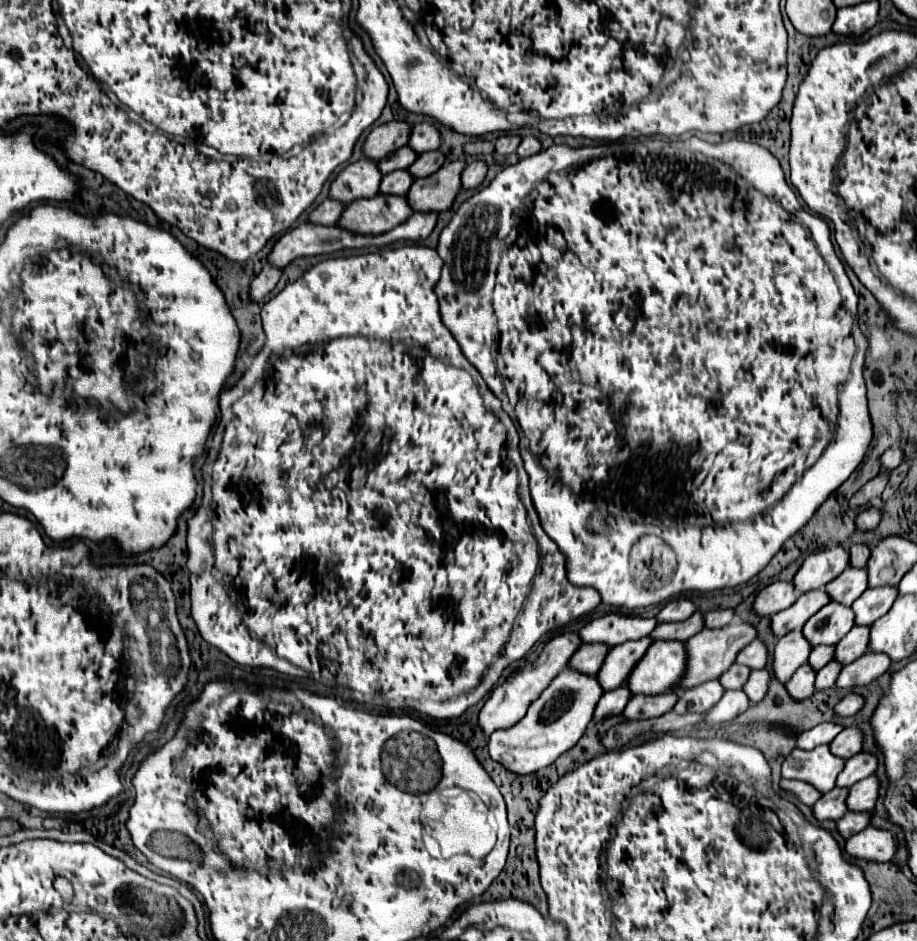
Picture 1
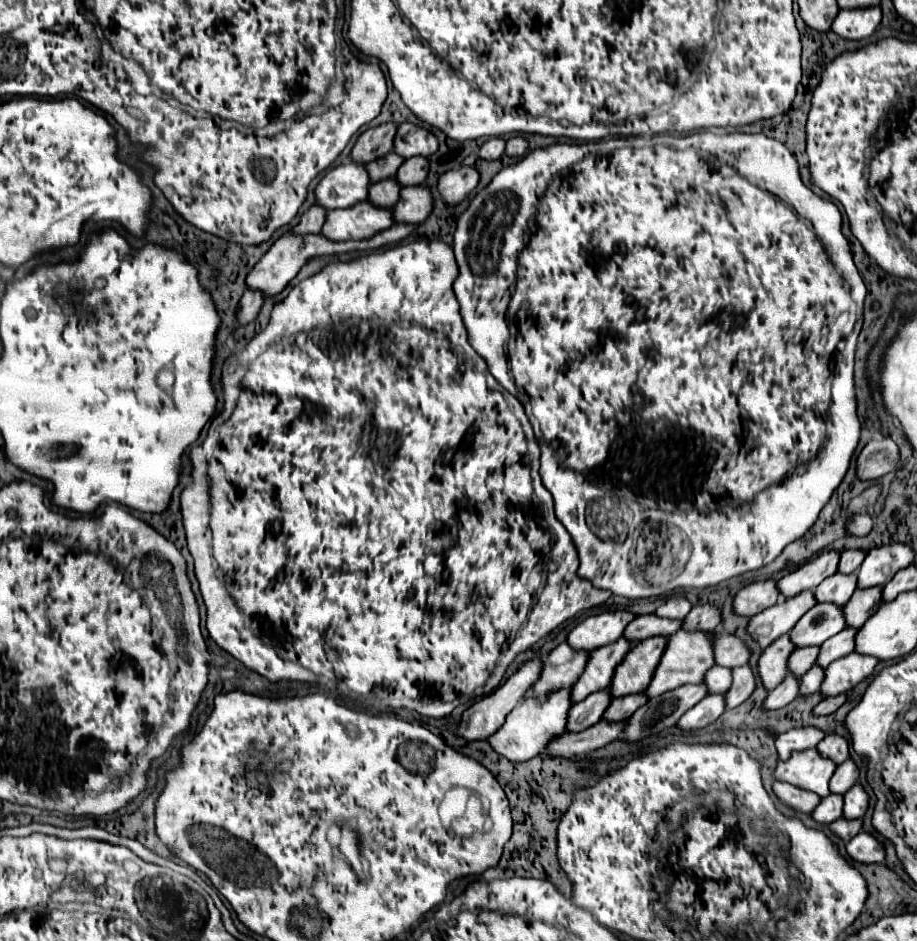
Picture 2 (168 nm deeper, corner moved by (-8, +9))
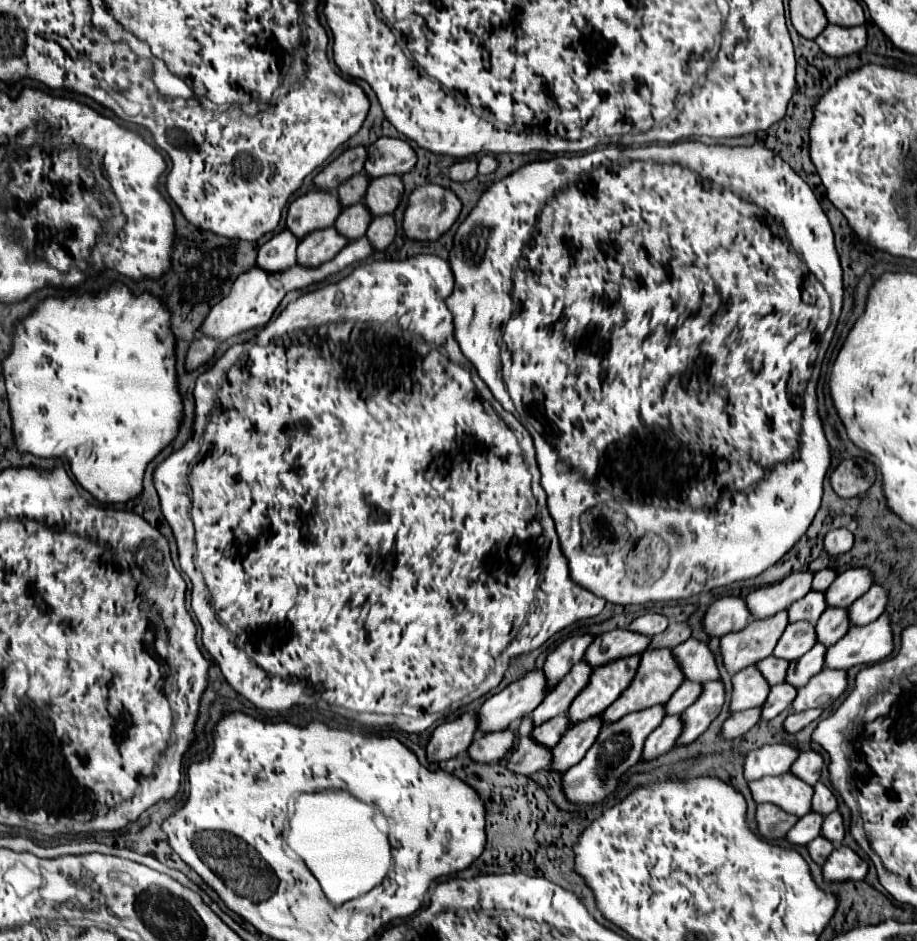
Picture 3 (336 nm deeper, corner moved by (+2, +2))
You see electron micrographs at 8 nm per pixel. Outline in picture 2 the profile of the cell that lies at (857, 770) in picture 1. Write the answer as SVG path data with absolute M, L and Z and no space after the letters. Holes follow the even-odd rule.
M845 760L843 764L837 766L833 778L831 778L831 792L837 792L837 794L845 794L859 778L859 768L855 764L855 760Z

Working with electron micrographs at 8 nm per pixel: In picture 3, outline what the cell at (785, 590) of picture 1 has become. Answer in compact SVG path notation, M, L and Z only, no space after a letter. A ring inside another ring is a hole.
M721 597L721 599L713 601L709 605L707 613L703 615L703 629L711 637L723 637L723 635L727 635L731 631L741 631L747 623L749 623L749 611L747 611L741 597Z

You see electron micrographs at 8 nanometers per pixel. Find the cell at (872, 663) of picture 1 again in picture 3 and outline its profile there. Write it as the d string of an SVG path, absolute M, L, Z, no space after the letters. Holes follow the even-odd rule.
M821 669L809 679L805 687L797 691L797 697L791 703L793 711L807 709L827 709L843 691L847 689L847 675L841 669Z

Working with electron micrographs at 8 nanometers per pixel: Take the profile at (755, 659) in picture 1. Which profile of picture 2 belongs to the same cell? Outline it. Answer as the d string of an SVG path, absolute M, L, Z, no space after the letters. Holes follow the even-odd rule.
M719 630L717 644L715 644L715 656L717 656L717 664L727 666L727 668L737 668L737 666L749 664L751 648L735 634L727 634Z

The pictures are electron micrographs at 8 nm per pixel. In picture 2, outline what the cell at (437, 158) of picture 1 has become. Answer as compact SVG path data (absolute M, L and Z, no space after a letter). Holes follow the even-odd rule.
M413 156L401 164L395 178L399 180L401 186L411 186L411 184L423 184L427 180L427 174L429 174L429 158Z

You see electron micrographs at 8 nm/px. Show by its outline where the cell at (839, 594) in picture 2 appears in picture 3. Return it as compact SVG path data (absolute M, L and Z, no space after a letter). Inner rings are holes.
M811 591L811 593L807 593L803 599L795 601L795 603L787 609L789 623L797 623L797 621L815 623L825 609L827 609L827 603L823 603L823 593Z

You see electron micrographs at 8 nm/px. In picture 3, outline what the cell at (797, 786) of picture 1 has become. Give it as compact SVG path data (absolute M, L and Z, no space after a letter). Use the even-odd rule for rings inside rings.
M765 803L757 805L755 821L757 821L757 831L763 839L777 841L787 835L787 831L795 825L797 819L793 815L787 815L785 811L779 811L779 807L771 807L769 803Z

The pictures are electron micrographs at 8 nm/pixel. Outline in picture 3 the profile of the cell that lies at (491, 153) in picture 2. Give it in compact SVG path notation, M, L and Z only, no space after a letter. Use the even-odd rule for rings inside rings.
M465 159L449 167L449 179L451 181L471 181L477 175L477 161Z

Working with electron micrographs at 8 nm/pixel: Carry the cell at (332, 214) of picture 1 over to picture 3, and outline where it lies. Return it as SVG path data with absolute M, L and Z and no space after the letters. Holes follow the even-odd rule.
M281 231L273 235L271 241L259 247L255 265L267 273L279 273L291 269L297 263L295 261L297 243L299 241L289 231Z

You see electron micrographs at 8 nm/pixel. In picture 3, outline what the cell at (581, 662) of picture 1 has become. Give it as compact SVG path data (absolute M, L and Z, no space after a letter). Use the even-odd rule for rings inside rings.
M531 671L521 681L511 683L481 705L477 711L477 729L481 733L493 733L515 727L543 697L543 671Z

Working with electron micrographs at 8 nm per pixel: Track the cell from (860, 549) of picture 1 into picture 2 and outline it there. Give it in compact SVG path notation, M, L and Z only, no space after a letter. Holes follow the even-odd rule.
M843 550L841 552L841 564L839 564L839 572L843 572L843 574L851 574L851 572L855 572L859 566L861 566L861 562L865 560L865 550Z

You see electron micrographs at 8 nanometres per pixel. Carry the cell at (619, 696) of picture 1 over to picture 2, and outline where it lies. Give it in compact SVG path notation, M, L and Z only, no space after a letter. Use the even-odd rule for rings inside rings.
M609 690L593 692L591 696L587 696L587 700L577 702L573 706L573 712L569 712L569 732L583 732L597 724L611 702L613 694Z

